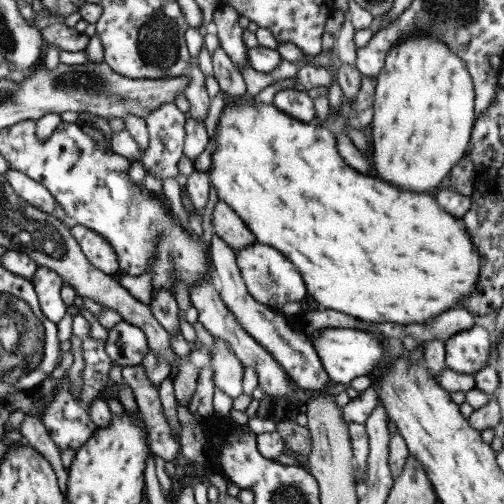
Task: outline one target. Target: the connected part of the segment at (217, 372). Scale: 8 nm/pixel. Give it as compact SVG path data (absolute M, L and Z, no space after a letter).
M213 337L213 350L209 353L209 362L214 386L231 399L239 396L244 366L225 341Z

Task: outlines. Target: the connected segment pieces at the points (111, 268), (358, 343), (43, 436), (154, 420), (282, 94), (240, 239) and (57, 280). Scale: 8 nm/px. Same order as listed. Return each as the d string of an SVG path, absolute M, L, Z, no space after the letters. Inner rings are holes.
M71 224L69 230L89 264L111 276L118 272L117 255L103 236L80 224Z
M327 327L313 340L312 347L320 360L323 370L327 373L336 388L343 388L355 376L367 375L380 361L385 346L381 345L376 336L357 329Z
M25 416L20 422L17 429L22 436L23 442L31 446L37 453L41 454L47 463L51 466L51 469L55 472L57 478L57 487L59 492L65 498L65 481L67 481L67 471L63 469L60 452L57 446L53 444L47 430L44 428L39 417Z
M142 364L124 367L121 376L122 382L131 388L138 413L143 418L149 450L163 461L173 461L178 454L180 432L174 434L165 420L158 387L148 380Z
M284 89L274 94L272 105L298 121L309 123L314 118L314 104L306 91Z
M219 200L215 202L211 210L210 222L213 234L233 250L255 241L254 235L250 233L245 223L225 205L225 202Z
M39 266L30 278L43 316L55 324L61 320L66 308L60 297L62 280L57 273Z

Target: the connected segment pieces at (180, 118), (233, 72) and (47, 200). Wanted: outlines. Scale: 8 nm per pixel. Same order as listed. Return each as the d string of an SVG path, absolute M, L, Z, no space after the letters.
M166 102L144 119L148 132L148 145L140 158L144 172L150 172L157 180L162 181L165 178L175 178L178 175L177 161L182 157L185 116L173 102Z
M220 44L213 51L210 60L212 76L217 81L222 94L236 99L237 96L246 95L245 83L243 83L240 72L231 64Z
M8 168L3 172L7 184L13 189L13 192L20 196L24 202L30 206L40 209L47 215L52 215L55 207L55 200L51 193L38 182L31 180L17 169Z

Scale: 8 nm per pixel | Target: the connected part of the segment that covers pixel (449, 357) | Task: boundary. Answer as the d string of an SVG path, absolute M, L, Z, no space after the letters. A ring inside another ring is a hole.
M473 325L453 334L444 346L444 366L459 374L474 374L486 364L490 355L490 338L482 326Z

